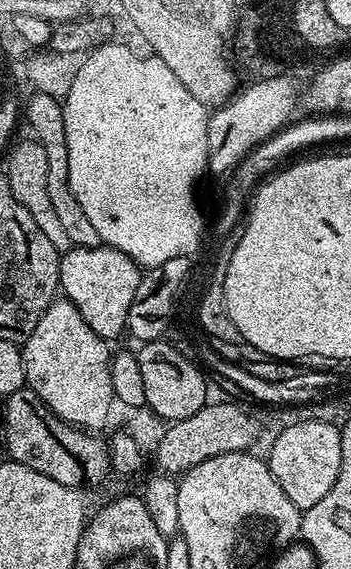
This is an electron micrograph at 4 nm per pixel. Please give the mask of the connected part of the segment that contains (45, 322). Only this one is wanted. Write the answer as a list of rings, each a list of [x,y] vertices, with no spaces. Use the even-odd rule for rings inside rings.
[[[58,297],[39,317],[39,325],[23,344],[25,381],[55,414],[72,427],[97,429],[109,419],[109,410],[115,407],[111,385],[110,344],[93,332],[83,321],[79,309],[70,299]]]

